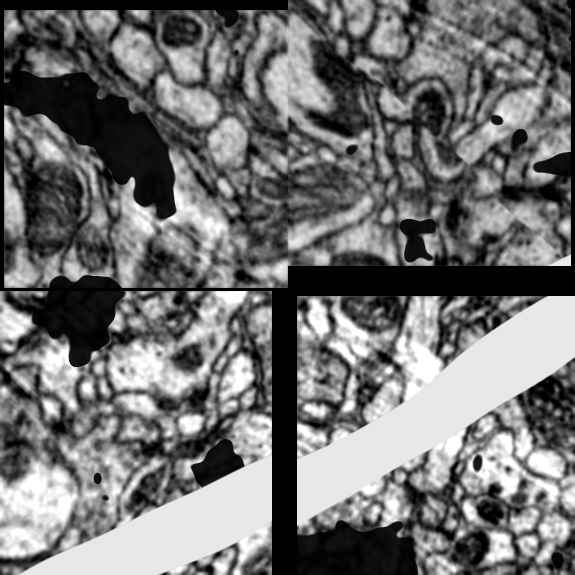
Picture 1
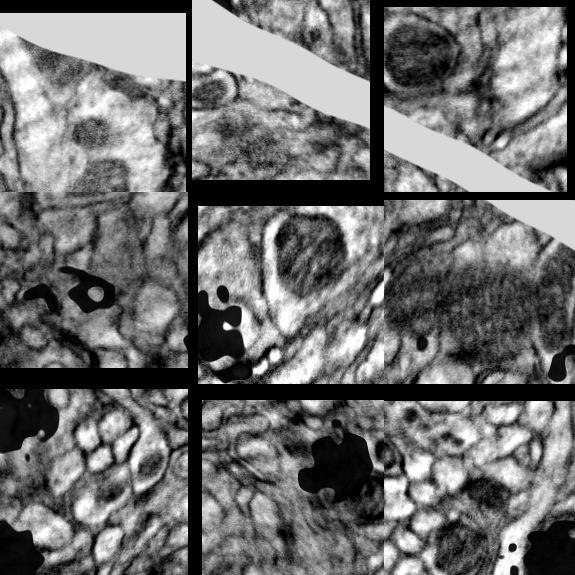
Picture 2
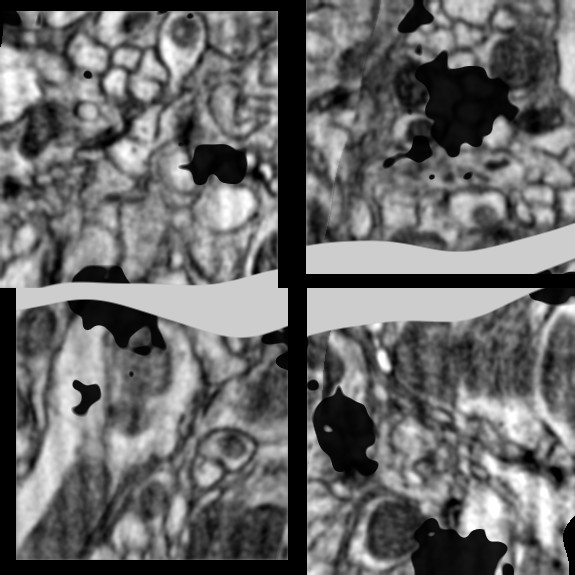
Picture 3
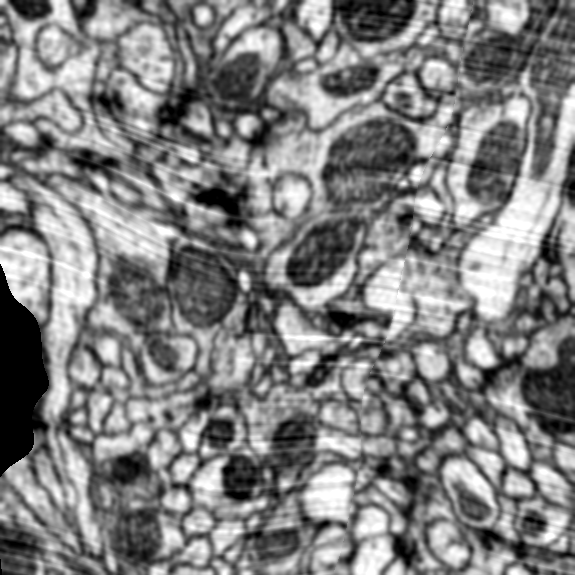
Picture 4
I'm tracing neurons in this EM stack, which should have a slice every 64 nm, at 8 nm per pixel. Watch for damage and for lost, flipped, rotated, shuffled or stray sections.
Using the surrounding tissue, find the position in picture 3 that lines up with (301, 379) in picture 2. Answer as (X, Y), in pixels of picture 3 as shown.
(338, 135)

